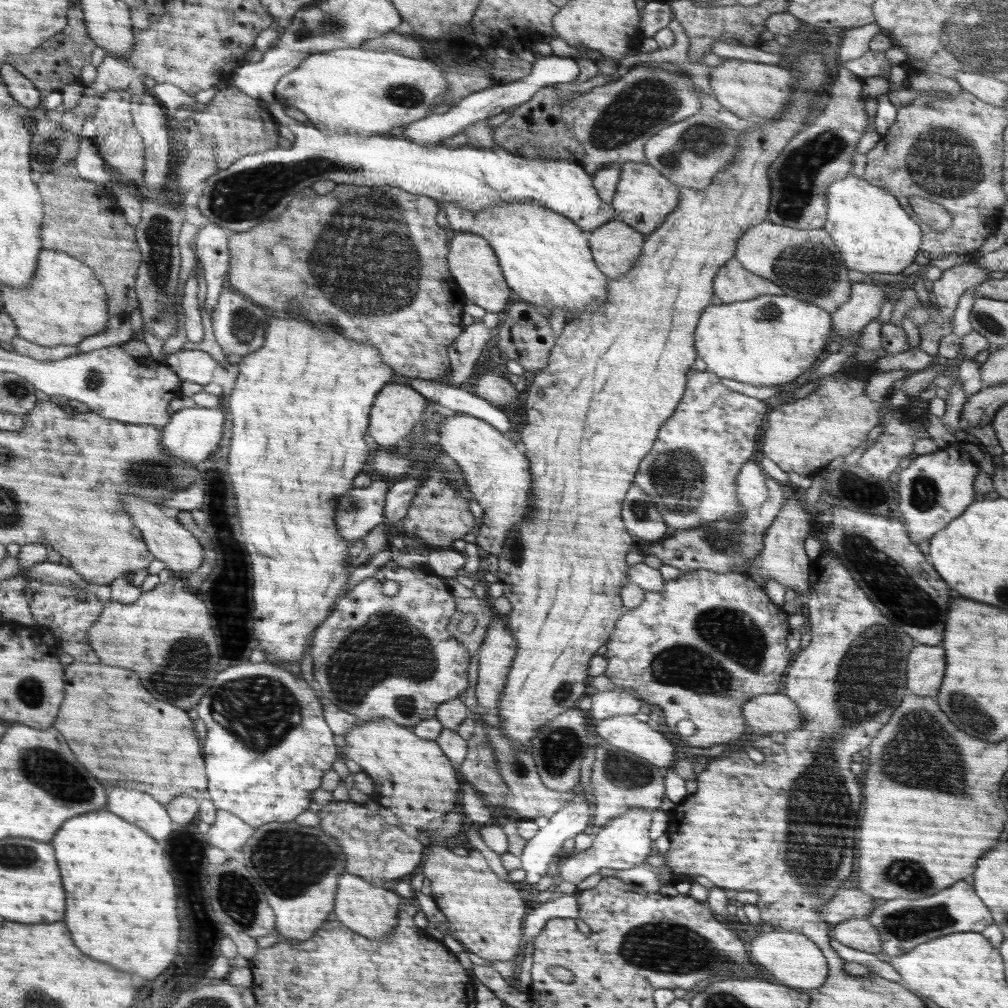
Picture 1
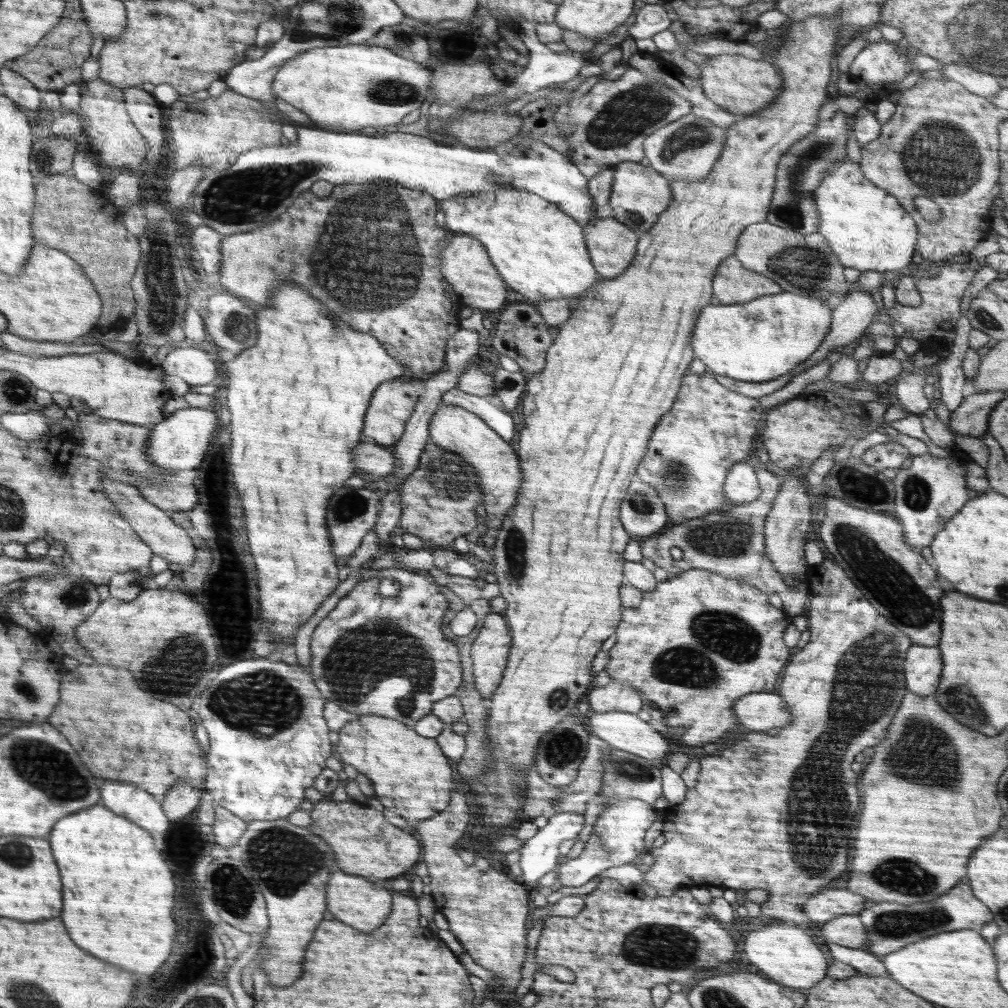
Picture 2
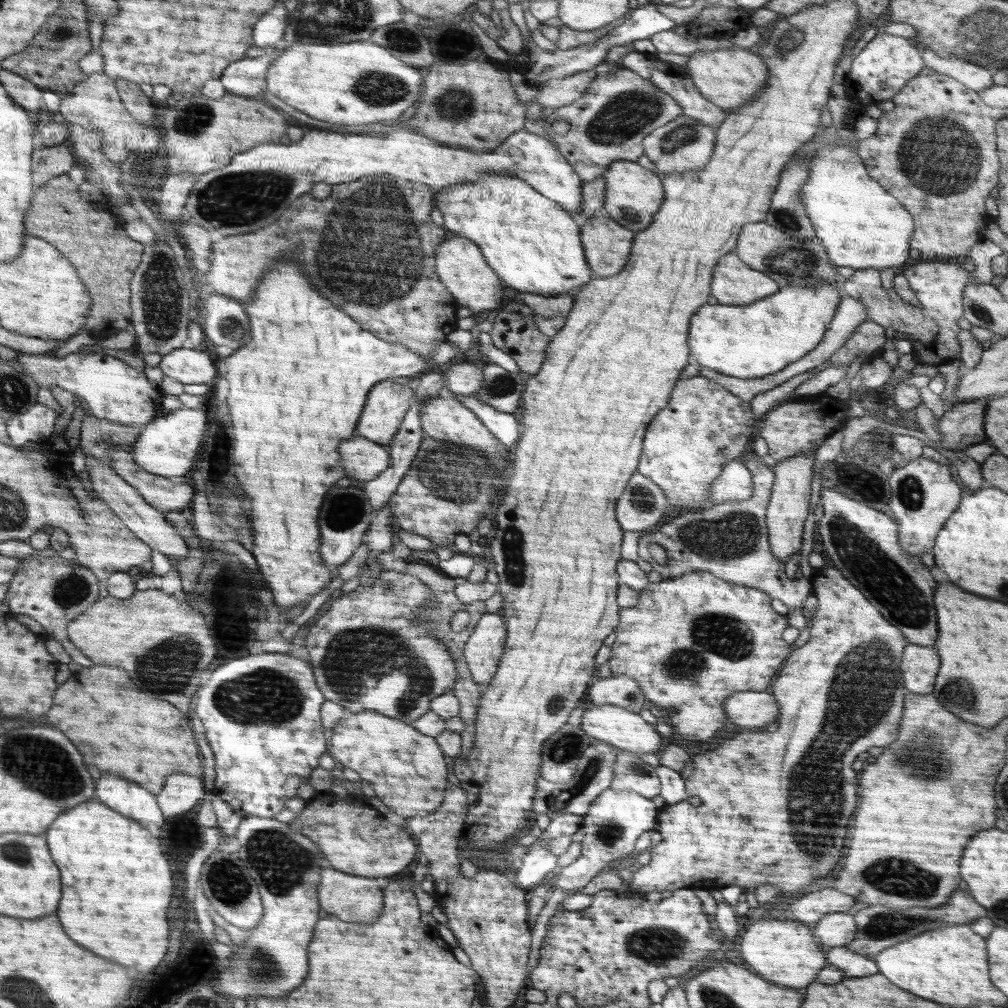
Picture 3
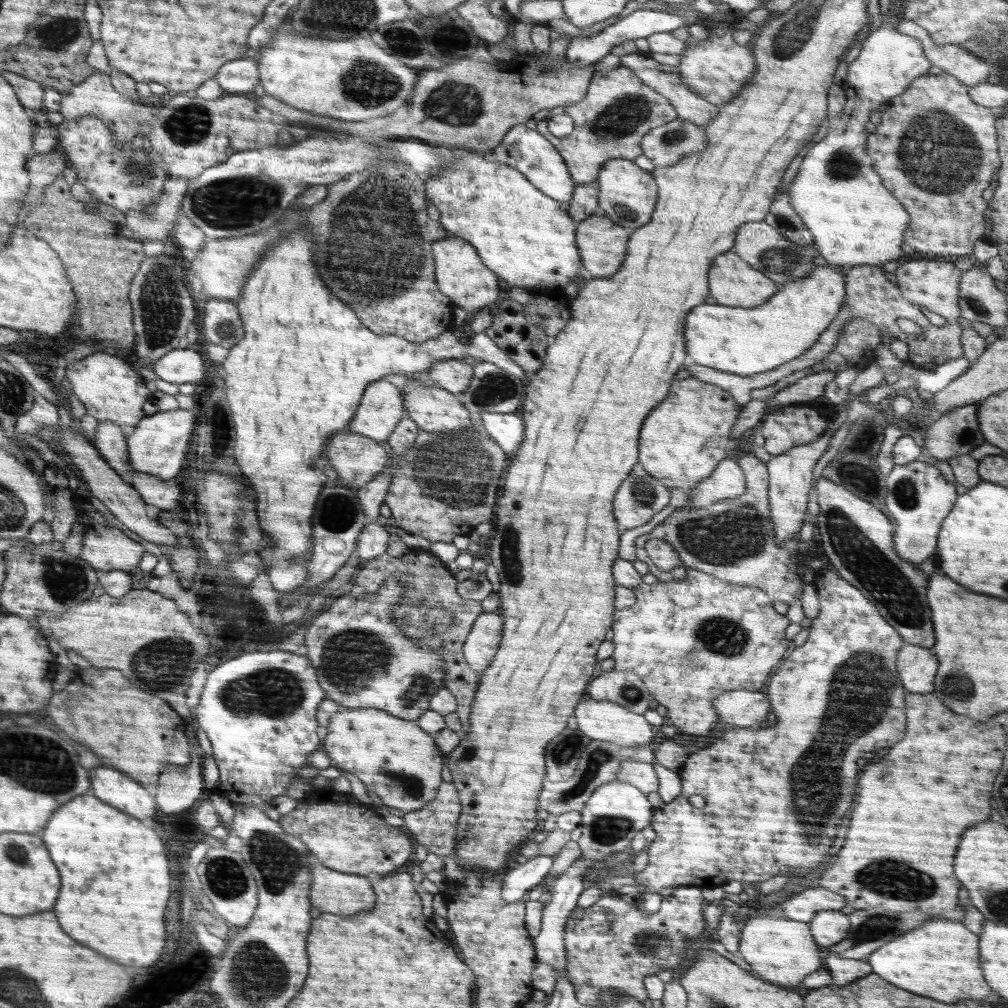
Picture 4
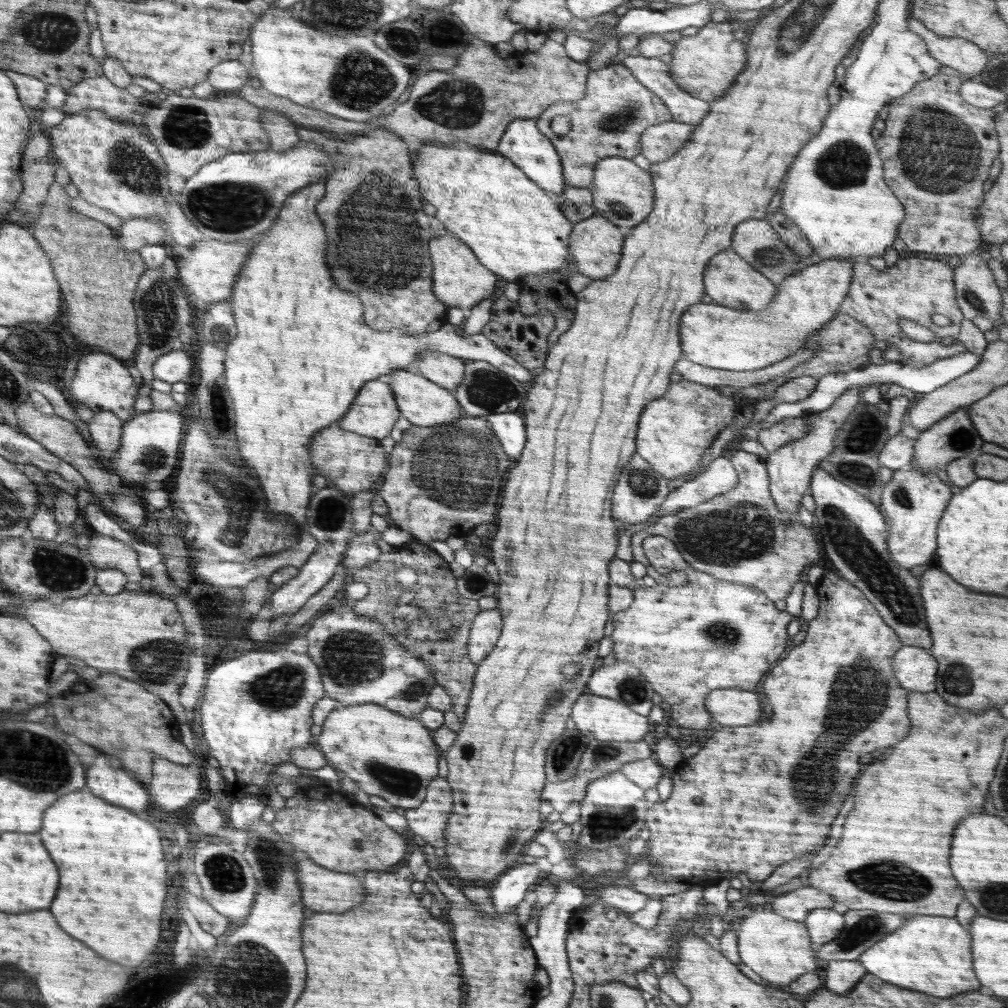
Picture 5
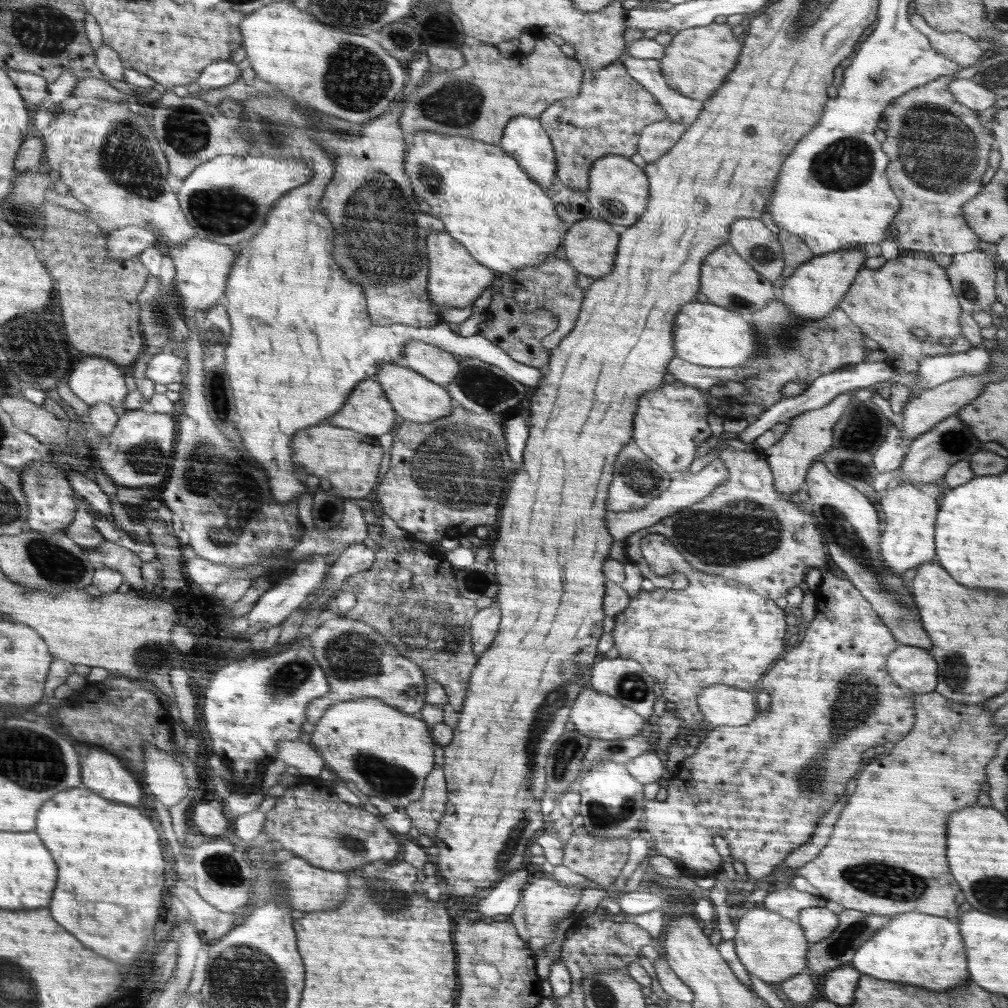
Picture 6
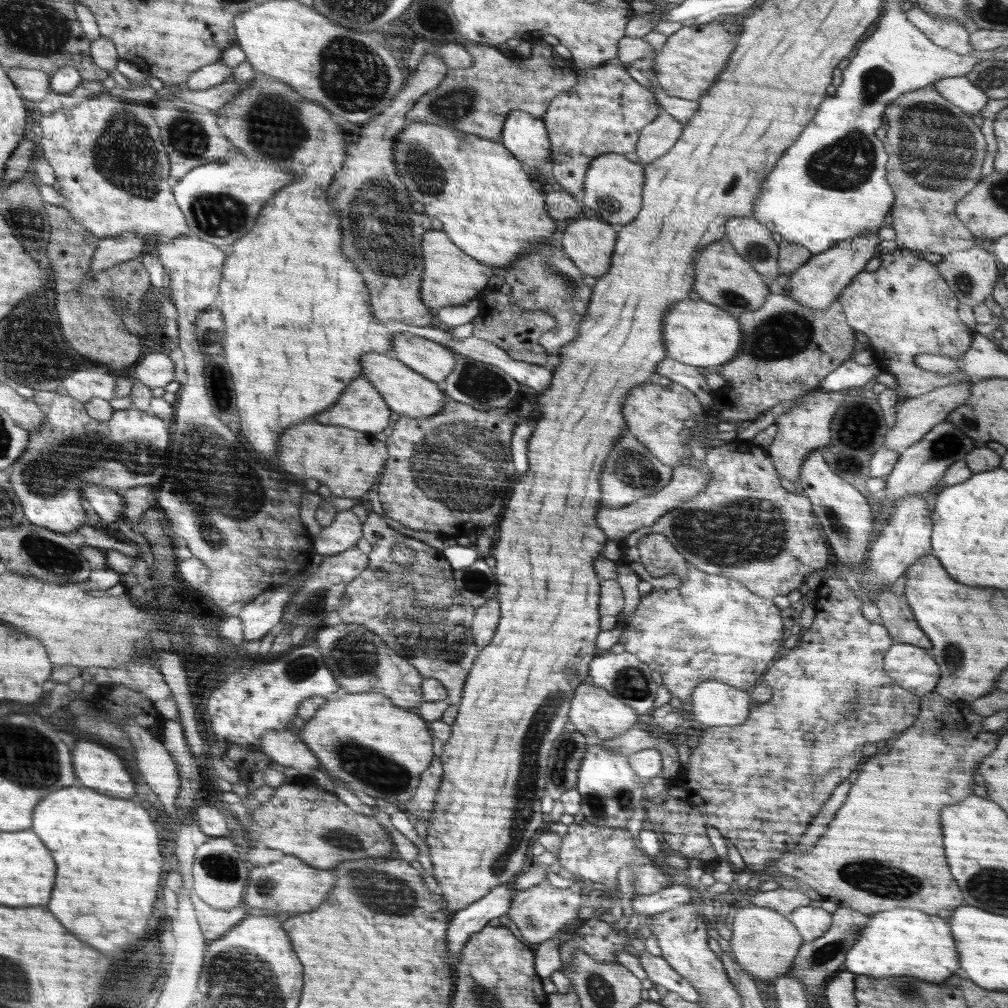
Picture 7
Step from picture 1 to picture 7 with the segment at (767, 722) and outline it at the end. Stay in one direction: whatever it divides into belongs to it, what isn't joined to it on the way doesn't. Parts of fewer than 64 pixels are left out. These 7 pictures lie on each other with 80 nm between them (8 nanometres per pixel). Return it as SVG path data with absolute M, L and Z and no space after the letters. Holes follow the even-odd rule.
M705 680L697 684L697 688L693 691L693 710L690 712L688 719L692 719L707 727L729 727L742 724L748 720L751 710L748 706L752 702L750 692L739 689L733 685L724 684L720 680Z

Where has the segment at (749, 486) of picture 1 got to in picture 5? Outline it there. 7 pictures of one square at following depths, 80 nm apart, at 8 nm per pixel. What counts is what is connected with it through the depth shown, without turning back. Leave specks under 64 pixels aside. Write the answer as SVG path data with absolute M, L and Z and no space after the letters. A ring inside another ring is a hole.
M724 456L718 457L701 474L696 475L692 480L684 481L678 489L670 492L661 506L661 511L653 517L661 517L683 508L705 503L714 496L732 490L738 481L738 475L731 460Z

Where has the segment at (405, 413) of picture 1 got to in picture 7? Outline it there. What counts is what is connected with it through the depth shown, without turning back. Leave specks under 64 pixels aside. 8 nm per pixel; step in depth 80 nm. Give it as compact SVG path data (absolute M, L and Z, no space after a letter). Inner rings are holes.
M359 376L349 384L348 392L342 394L342 400L338 400L330 412L318 416L318 422L376 434L386 431L390 409L373 382Z

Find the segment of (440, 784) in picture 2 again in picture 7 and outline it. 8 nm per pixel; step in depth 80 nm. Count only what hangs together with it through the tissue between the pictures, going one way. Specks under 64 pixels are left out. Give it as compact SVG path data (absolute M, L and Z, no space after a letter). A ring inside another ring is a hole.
M343 692L334 700L327 700L316 714L306 720L300 738L306 748L314 754L320 768L337 781L346 782L352 791L364 792L374 799L382 799L390 804L403 806L414 798L421 774L432 761L432 738L426 726L426 719L412 714L394 704L387 696L379 692Z

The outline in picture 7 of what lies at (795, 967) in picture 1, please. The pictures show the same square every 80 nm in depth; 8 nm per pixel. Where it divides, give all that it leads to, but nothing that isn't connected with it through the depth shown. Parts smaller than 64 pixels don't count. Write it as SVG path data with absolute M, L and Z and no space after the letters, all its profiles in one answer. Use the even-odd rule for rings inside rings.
M752 903L739 908L732 920L728 926L732 930L731 951L745 971L756 978L771 980L791 970L804 942L798 929L785 916L771 908L762 908Z

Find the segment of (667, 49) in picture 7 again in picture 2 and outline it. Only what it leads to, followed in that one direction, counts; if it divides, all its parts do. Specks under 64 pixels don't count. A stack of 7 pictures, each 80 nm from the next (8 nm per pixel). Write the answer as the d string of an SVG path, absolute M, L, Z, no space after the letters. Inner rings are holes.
M737 55L708 57L707 60L697 64L700 68L700 84L705 95L728 112L750 116L770 106L781 93L782 76L778 74L778 68L774 68L769 60L751 60Z

